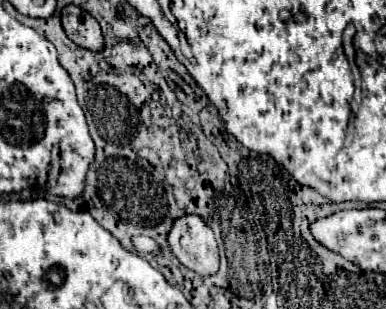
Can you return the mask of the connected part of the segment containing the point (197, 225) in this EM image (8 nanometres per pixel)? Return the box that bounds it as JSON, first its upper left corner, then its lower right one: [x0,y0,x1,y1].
[168,215,218,277]

